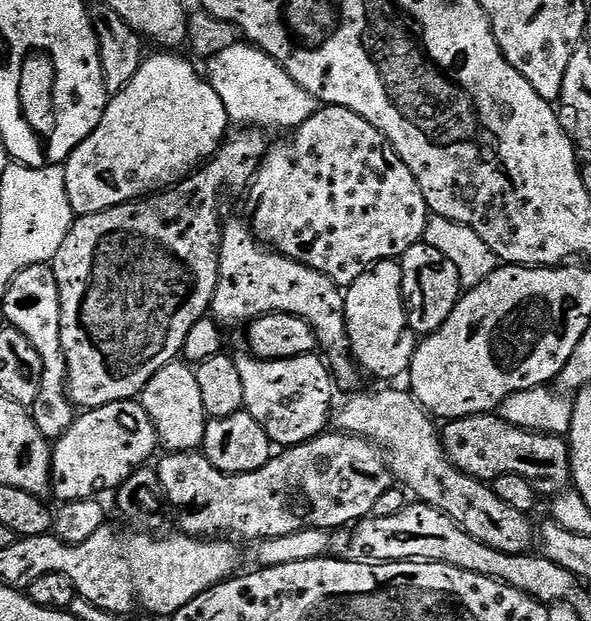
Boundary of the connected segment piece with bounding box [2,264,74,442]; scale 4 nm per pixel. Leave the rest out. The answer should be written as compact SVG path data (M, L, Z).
M35 264L22 270L9 286L2 302L7 323L26 334L42 358L42 386L30 409L32 421L49 442L59 439L74 419L74 405L68 398L68 367L61 344L61 298L51 265Z

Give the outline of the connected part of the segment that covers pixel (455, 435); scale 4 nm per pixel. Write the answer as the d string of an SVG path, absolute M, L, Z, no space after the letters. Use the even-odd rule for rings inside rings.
M485 414L447 421L442 428L442 439L450 462L475 480L491 482L507 472L518 474L530 481L541 497L547 498L555 497L569 487L572 459L565 437L531 432L506 422L499 414Z

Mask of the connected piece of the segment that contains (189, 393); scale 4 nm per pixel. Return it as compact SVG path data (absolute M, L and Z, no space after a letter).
M177 358L162 366L162 370L146 382L138 401L152 419L159 443L166 446L168 452L196 452L203 445L210 417L202 406L202 393L191 363Z

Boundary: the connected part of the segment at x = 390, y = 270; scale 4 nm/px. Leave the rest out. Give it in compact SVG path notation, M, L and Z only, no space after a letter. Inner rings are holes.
M390 259L376 263L347 287L344 321L353 359L367 375L370 373L384 379L384 382L390 382L393 381L390 379L403 377L407 373L416 352L418 337L408 327L399 261Z

